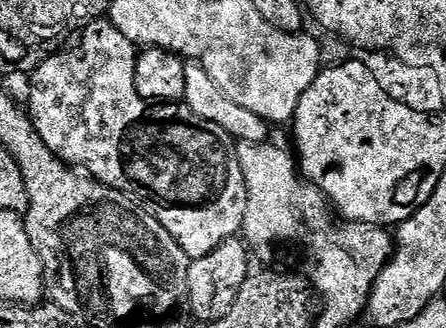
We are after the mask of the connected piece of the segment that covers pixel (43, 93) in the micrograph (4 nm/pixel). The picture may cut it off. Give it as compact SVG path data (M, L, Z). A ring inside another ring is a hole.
M99 19L87 25L81 34L78 46L67 47L54 53L44 63L40 63L33 73L29 74L30 81L30 105L28 112L30 122L36 127L40 139L53 151L55 157L65 161L71 167L77 167L85 171L95 181L104 183L121 193L127 193L133 201L138 202L143 209L160 222L180 243L180 247L187 257L195 259L208 255L215 251L226 240L237 238L242 231L244 223L244 211L248 211L248 187L244 179L244 171L240 171L240 159L238 158L238 147L233 137L224 131L224 127L216 127L216 123L208 123L208 119L200 119L200 115L193 113L185 103L151 103L144 100L136 91L136 63L138 62L139 50L128 39L128 35L123 35L117 27L108 19Z

